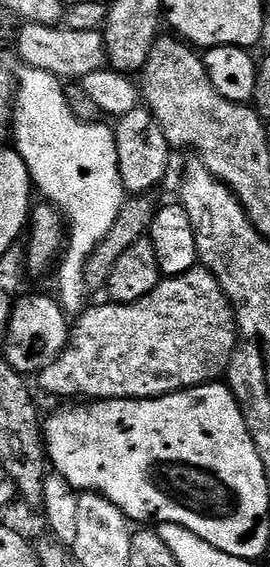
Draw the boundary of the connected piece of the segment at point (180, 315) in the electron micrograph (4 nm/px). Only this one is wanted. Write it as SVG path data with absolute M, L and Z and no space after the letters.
M203 266L192 267L182 275L162 278L154 291L134 303L105 301L102 307L90 306L72 324L69 343L36 376L38 383L49 395L62 395L73 401L76 395L85 401L102 399L157 399L189 387L220 380L228 372L233 352L237 350L237 319L229 298L221 291L216 277Z

